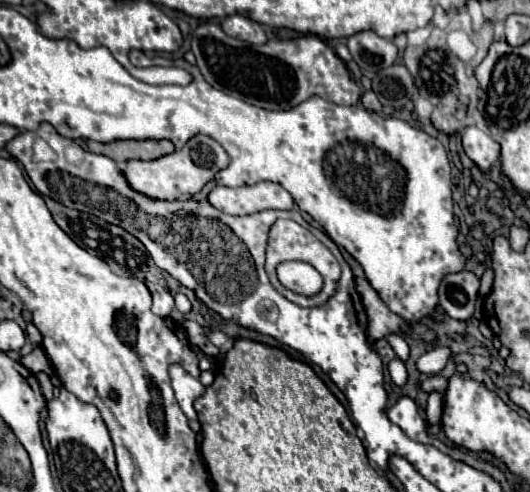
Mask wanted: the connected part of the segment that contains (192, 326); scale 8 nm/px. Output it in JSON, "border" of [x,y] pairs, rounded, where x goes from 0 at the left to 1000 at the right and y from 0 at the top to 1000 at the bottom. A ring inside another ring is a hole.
{"border":[[[347,652],[347,669],[351,669],[351,681],[355,681],[355,693],[358,693],[362,701],[370,701],[381,717],[389,717],[392,726],[408,726],[408,722],[411,722],[411,705],[392,693],[392,685],[381,677],[385,669],[381,669],[374,657],[366,657],[366,652]]]}

